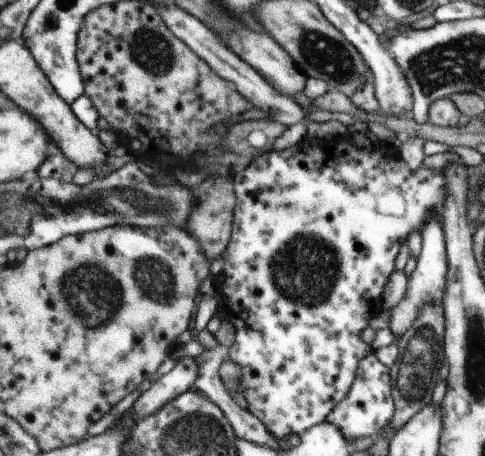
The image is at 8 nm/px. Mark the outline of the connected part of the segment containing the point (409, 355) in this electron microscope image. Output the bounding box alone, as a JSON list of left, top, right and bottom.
[389,303,444,430]

